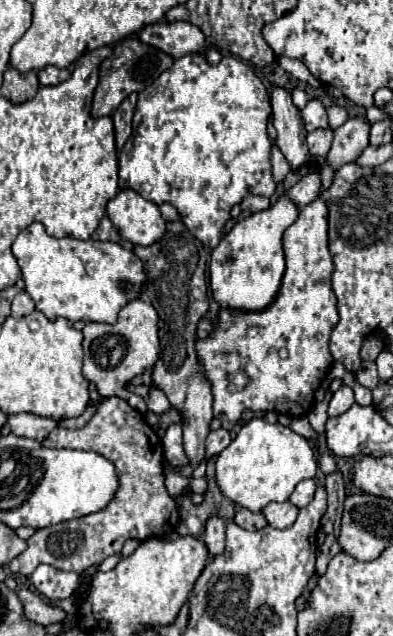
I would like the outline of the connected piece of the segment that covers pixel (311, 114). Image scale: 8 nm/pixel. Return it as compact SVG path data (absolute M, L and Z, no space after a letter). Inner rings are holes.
M310 100L306 104L306 108L302 110L302 118L306 124L306 130L312 132L316 128L328 128L328 116L326 116L326 108L320 100Z

